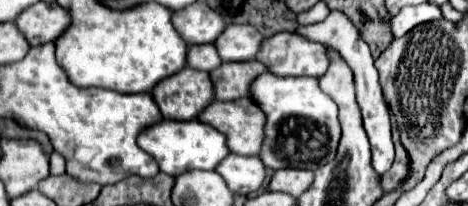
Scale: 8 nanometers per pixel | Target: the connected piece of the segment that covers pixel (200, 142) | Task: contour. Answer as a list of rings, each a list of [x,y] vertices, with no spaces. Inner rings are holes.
[[[161,120],[157,126],[145,128],[139,134],[137,144],[145,148],[147,154],[151,154],[157,160],[161,172],[169,176],[179,176],[187,170],[215,170],[219,162],[229,154],[225,134],[221,134],[213,126],[203,124],[199,120],[193,120],[193,122]]]

